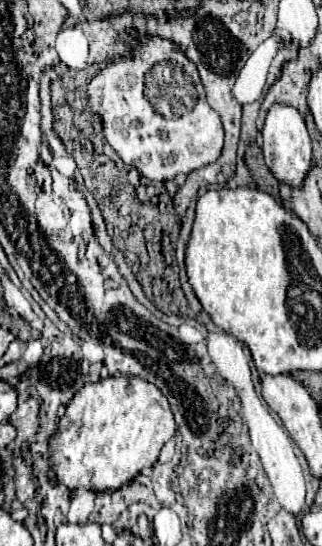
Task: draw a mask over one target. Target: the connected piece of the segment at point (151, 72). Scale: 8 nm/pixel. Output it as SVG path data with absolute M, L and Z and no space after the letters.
M132 29L130 33L122 33L120 39L128 41L128 35L136 39L136 45L130 47L130 55L124 59L108 61L108 65L100 69L86 87L88 107L94 115L100 117L104 137L110 147L126 165L138 169L142 177L150 181L168 181L176 175L188 175L194 169L214 163L222 151L224 129L220 115L206 101L206 93L194 63L190 63L178 43L170 39L162 39L150 33L138 33L136 29Z

